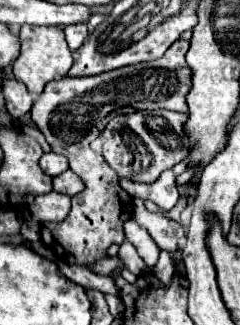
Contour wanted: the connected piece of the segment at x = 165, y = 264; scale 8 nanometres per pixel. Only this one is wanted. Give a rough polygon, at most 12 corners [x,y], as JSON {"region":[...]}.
{"region":[[160,252],[160,260],[152,268],[162,284],[174,276],[174,264],[168,252]]}

